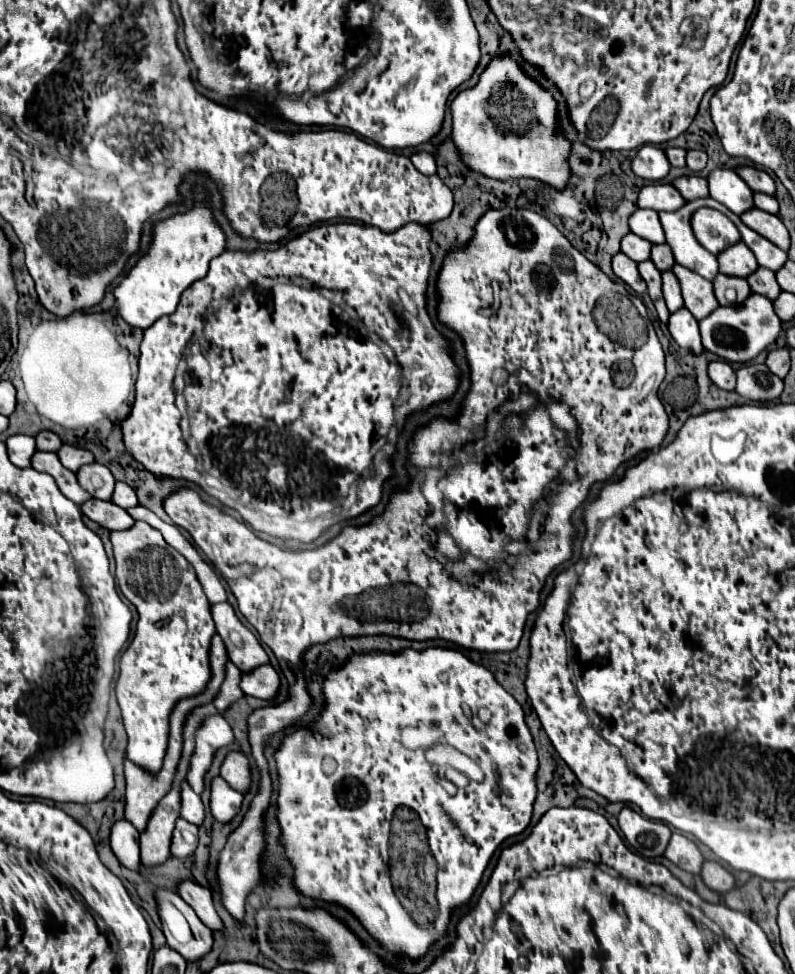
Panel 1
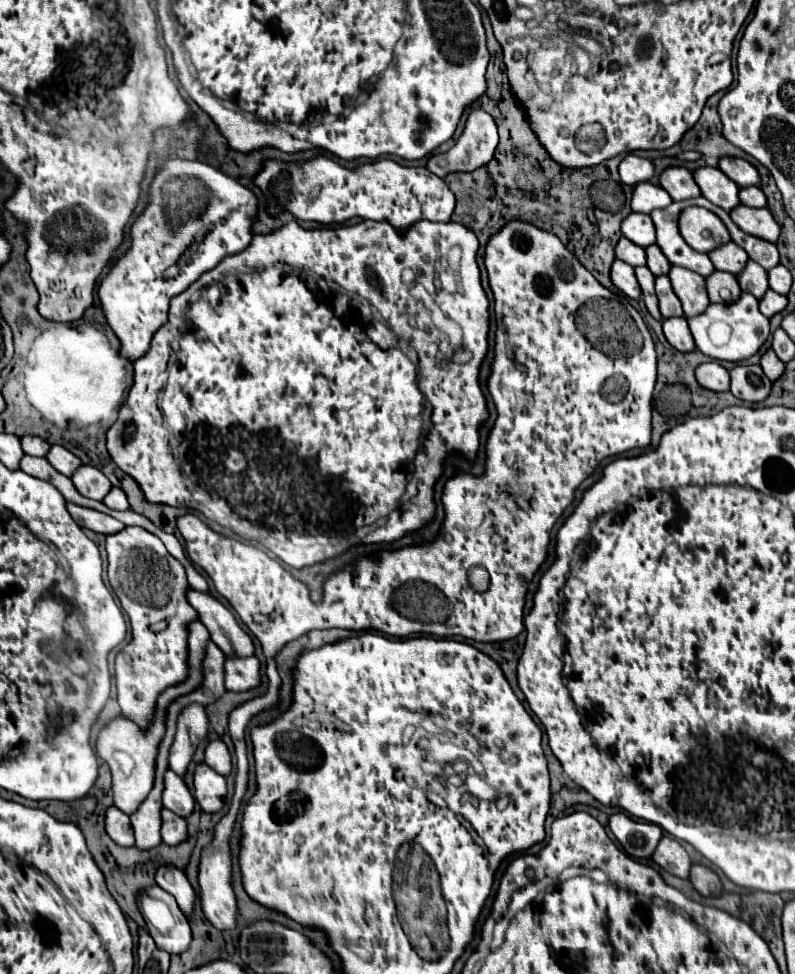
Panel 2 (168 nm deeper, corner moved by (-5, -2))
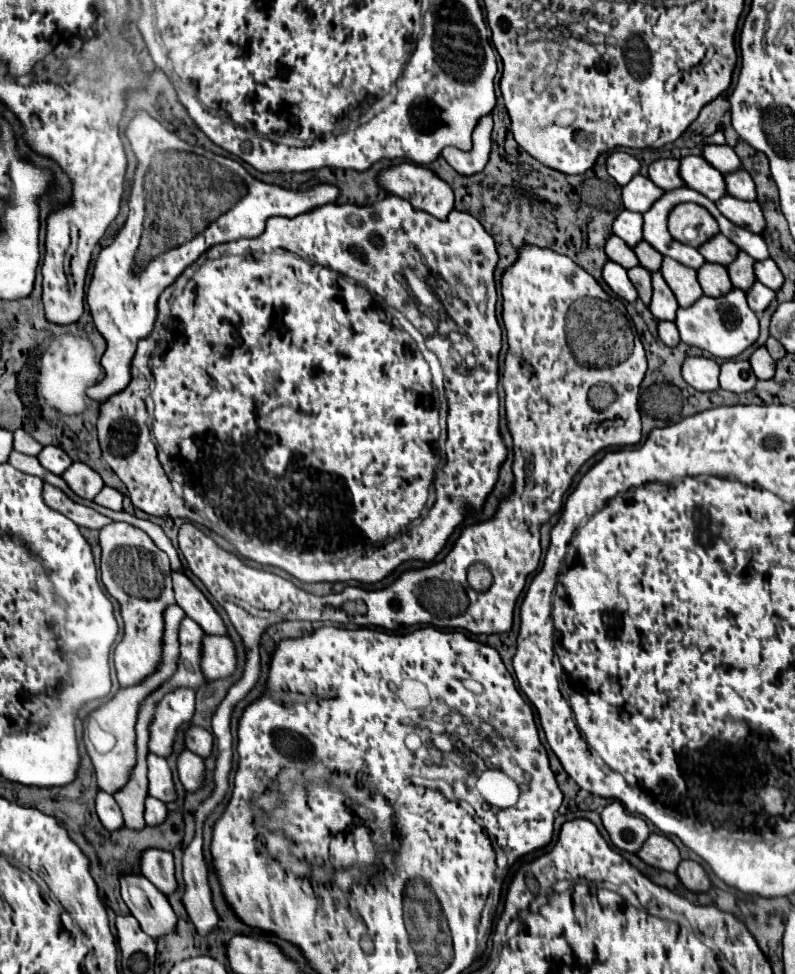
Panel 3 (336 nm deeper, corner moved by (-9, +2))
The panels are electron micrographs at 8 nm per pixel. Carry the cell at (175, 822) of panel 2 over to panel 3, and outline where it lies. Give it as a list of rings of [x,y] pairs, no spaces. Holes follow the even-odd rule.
[[[146,796],[144,800],[144,820],[148,826],[158,826],[162,824],[166,818],[166,806],[164,802],[152,798],[152,796]]]

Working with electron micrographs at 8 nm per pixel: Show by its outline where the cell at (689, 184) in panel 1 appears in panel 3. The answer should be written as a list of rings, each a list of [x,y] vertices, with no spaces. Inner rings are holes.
[[[668,158],[668,160],[656,160],[648,166],[648,176],[650,180],[662,188],[664,192],[666,190],[676,190],[680,186],[684,186],[684,182],[680,180],[680,174],[678,174],[678,160],[674,158]]]

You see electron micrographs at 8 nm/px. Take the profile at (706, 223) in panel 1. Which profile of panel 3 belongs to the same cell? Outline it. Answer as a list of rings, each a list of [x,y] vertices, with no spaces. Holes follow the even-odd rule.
[[[692,202],[678,204],[670,210],[668,230],[674,240],[692,248],[702,246],[704,240],[710,240],[718,234],[716,220],[712,220],[712,214],[706,208],[700,208]]]

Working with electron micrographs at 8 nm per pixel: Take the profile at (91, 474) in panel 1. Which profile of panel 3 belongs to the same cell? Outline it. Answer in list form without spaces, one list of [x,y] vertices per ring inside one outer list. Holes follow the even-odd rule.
[[[74,462],[70,464],[70,468],[62,474],[62,478],[66,480],[66,484],[70,486],[70,490],[86,500],[92,500],[104,486],[102,478],[86,464],[82,462]]]

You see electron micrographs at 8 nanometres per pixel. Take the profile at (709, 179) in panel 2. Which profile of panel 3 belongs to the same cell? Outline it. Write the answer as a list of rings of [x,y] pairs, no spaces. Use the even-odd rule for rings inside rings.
[[[684,156],[680,160],[680,176],[688,188],[704,194],[712,202],[716,202],[720,196],[726,196],[722,174],[702,156]]]

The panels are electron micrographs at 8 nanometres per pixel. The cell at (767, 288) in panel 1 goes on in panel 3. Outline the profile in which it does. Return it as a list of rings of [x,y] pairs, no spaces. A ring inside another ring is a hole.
[[[740,252],[736,256],[736,260],[732,264],[726,266],[728,270],[728,276],[730,276],[730,282],[734,288],[740,288],[740,290],[748,290],[752,284],[754,284],[754,274],[752,274],[752,264],[754,260],[746,254],[746,252]]]

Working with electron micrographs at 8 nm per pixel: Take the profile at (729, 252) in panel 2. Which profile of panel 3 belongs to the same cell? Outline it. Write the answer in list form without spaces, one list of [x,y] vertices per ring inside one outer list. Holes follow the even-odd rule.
[[[724,234],[712,236],[712,240],[706,240],[704,246],[700,246],[698,250],[706,262],[714,262],[714,264],[722,264],[722,266],[730,264],[738,254],[736,244],[732,244]]]

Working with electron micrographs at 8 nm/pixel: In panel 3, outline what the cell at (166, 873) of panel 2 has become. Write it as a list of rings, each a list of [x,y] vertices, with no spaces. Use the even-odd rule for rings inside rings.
[[[148,848],[140,854],[140,872],[166,896],[176,890],[174,858],[166,850]]]

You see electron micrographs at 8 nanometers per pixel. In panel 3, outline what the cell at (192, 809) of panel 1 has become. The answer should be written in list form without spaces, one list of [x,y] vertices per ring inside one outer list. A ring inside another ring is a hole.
[[[148,752],[146,764],[148,764],[148,796],[154,796],[162,802],[176,800],[172,772],[170,772],[166,760]]]

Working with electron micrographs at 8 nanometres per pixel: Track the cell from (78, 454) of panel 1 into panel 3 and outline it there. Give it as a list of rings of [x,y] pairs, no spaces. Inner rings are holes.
[[[46,446],[36,458],[52,474],[62,474],[72,464],[68,454],[62,448],[58,448],[58,446]]]

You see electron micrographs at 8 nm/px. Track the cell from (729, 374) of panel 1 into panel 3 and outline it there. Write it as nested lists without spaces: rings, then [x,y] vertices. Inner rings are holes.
[[[690,356],[682,362],[682,378],[686,380],[686,384],[700,392],[718,390],[718,374],[720,366],[710,358]]]

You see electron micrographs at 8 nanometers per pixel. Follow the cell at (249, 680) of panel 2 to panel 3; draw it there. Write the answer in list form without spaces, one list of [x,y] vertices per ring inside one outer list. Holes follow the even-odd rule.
[[[204,634],[202,638],[202,656],[200,670],[206,680],[216,680],[230,676],[236,668],[236,652],[234,644],[228,636],[212,636]]]

